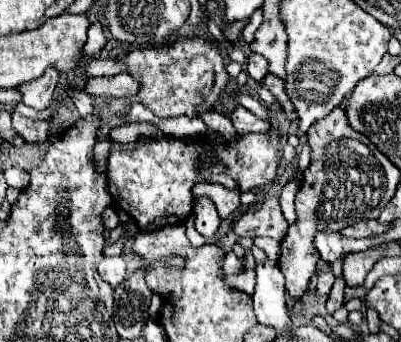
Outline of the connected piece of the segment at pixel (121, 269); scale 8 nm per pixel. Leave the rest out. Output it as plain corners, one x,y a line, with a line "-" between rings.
103,258
99,264
99,274
105,282
113,284
117,288
125,280
125,260
119,258

